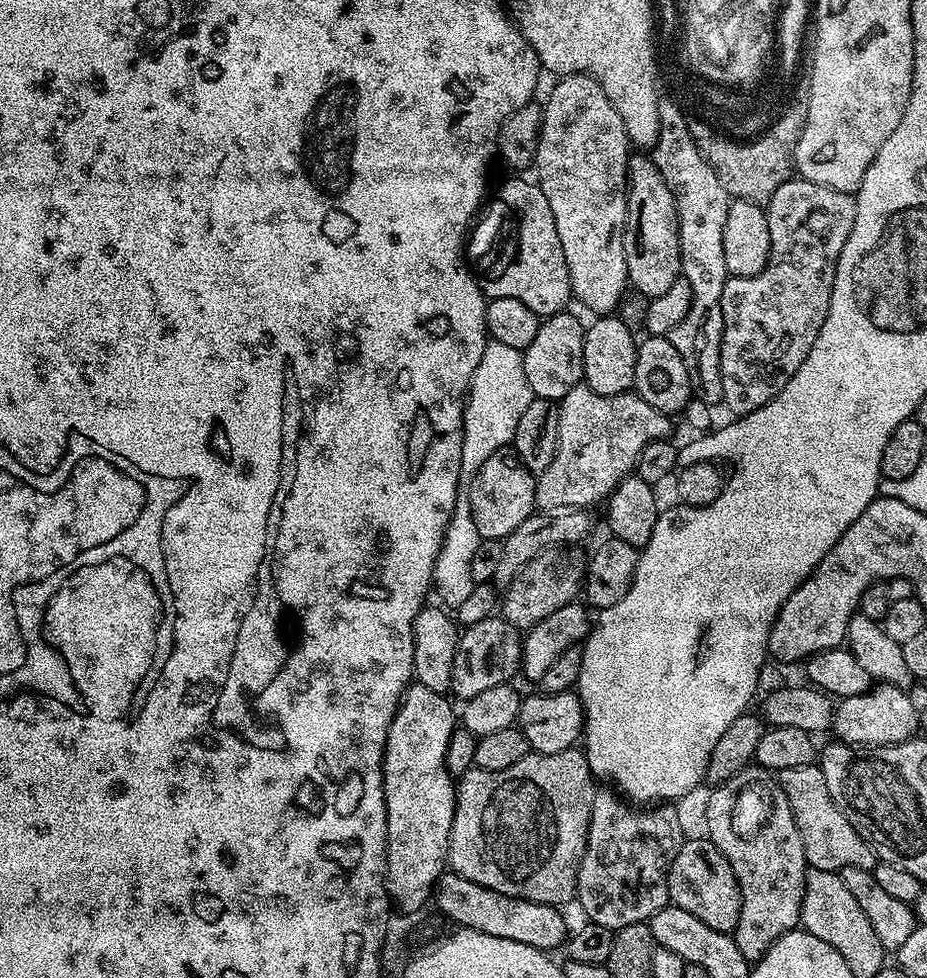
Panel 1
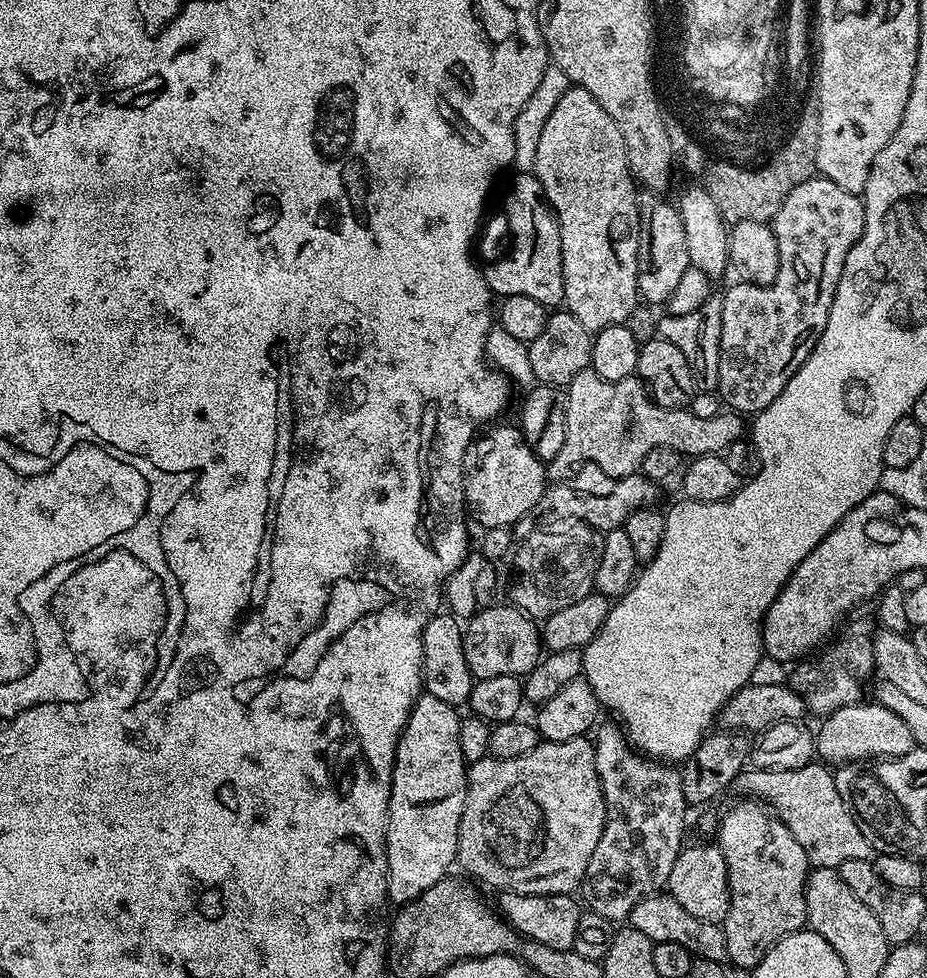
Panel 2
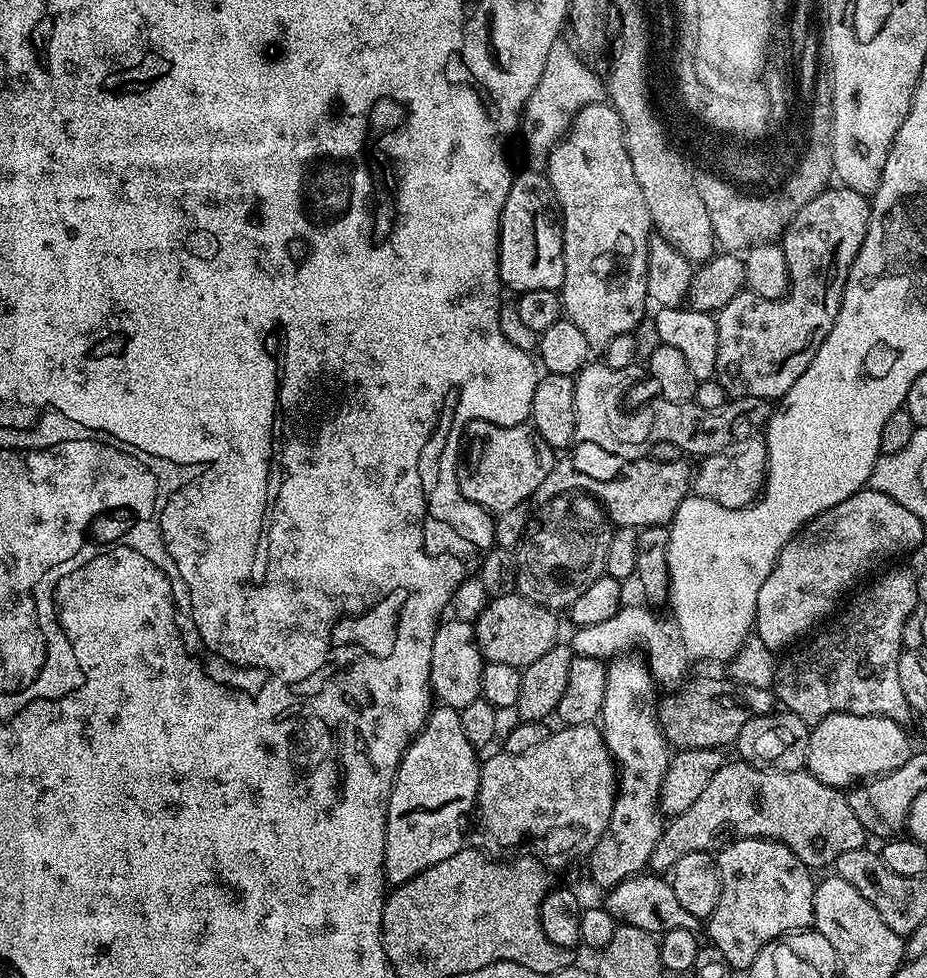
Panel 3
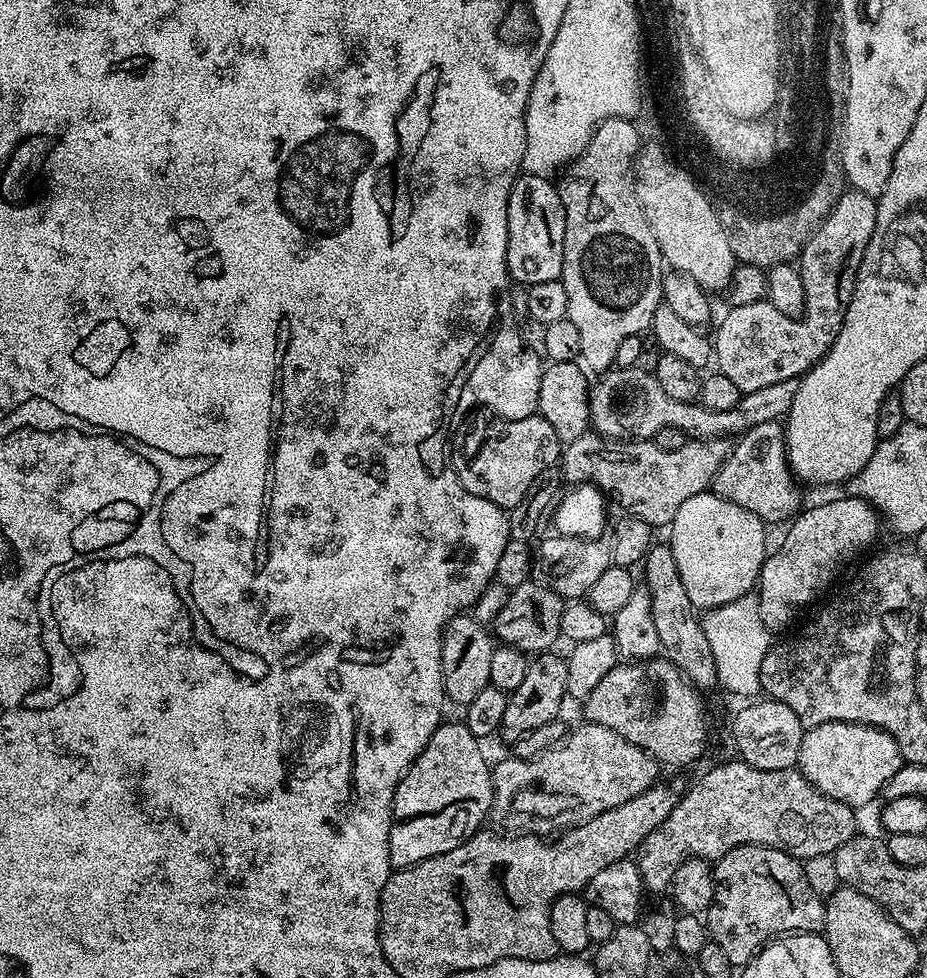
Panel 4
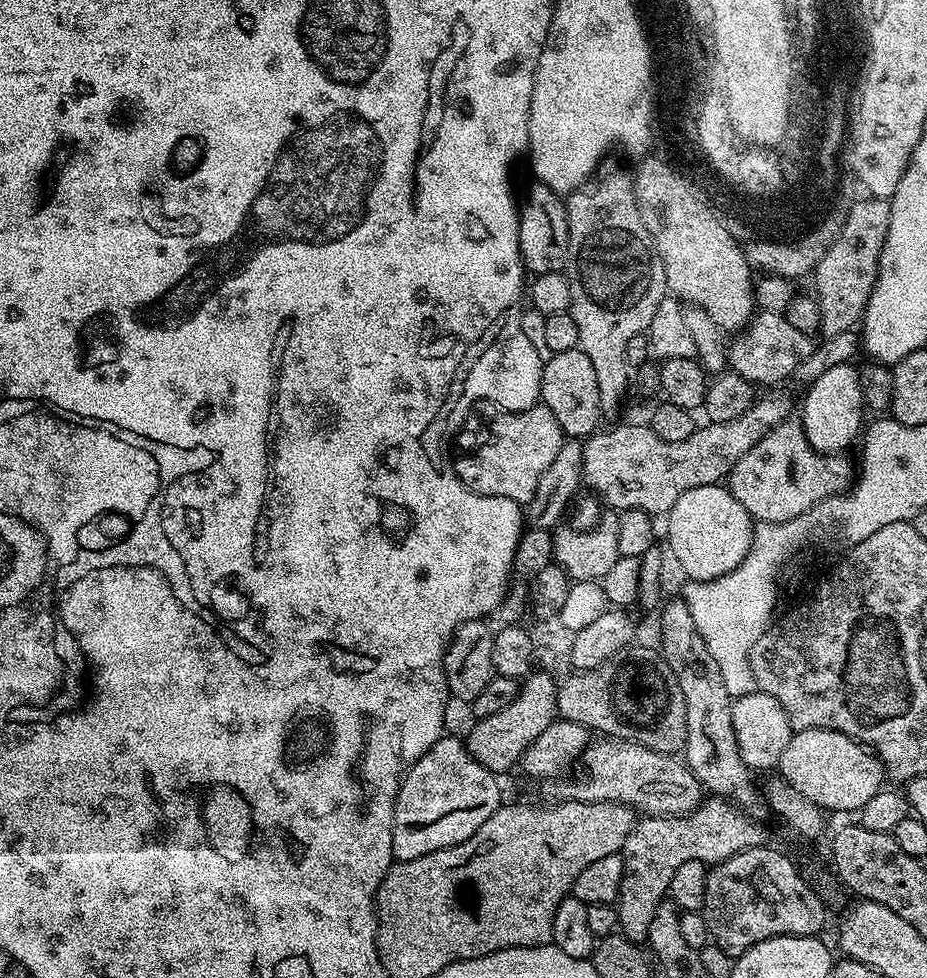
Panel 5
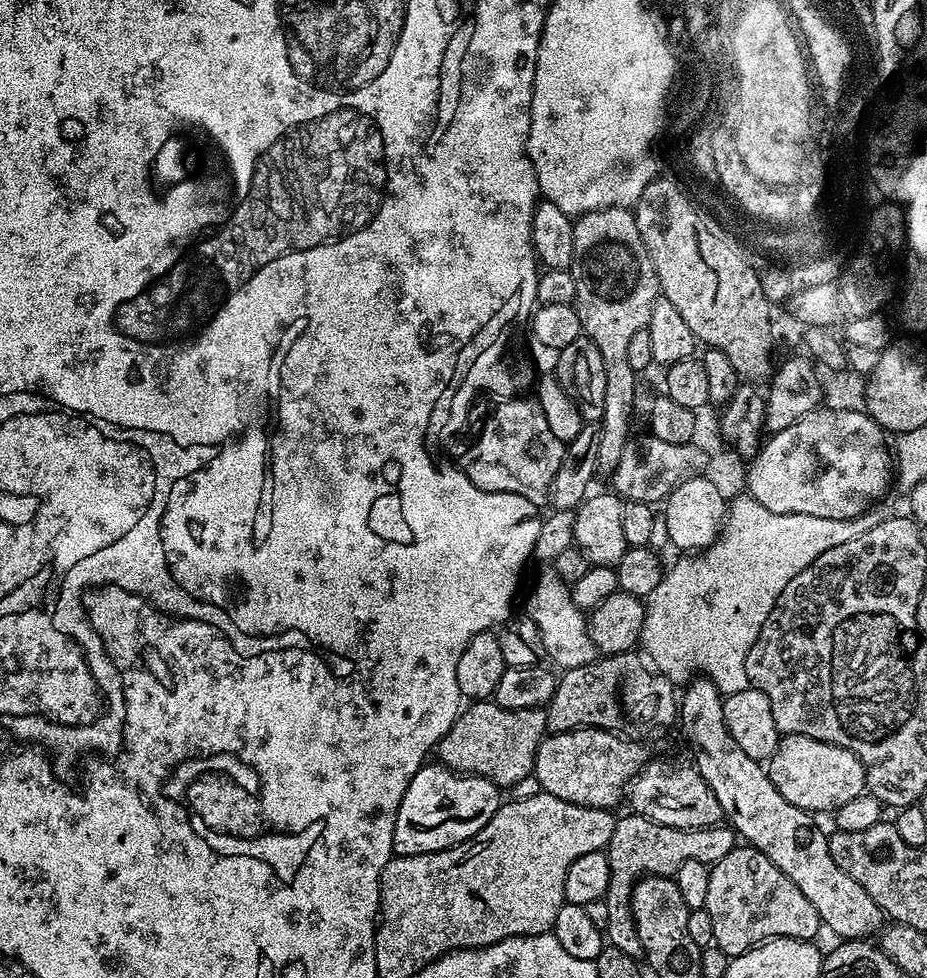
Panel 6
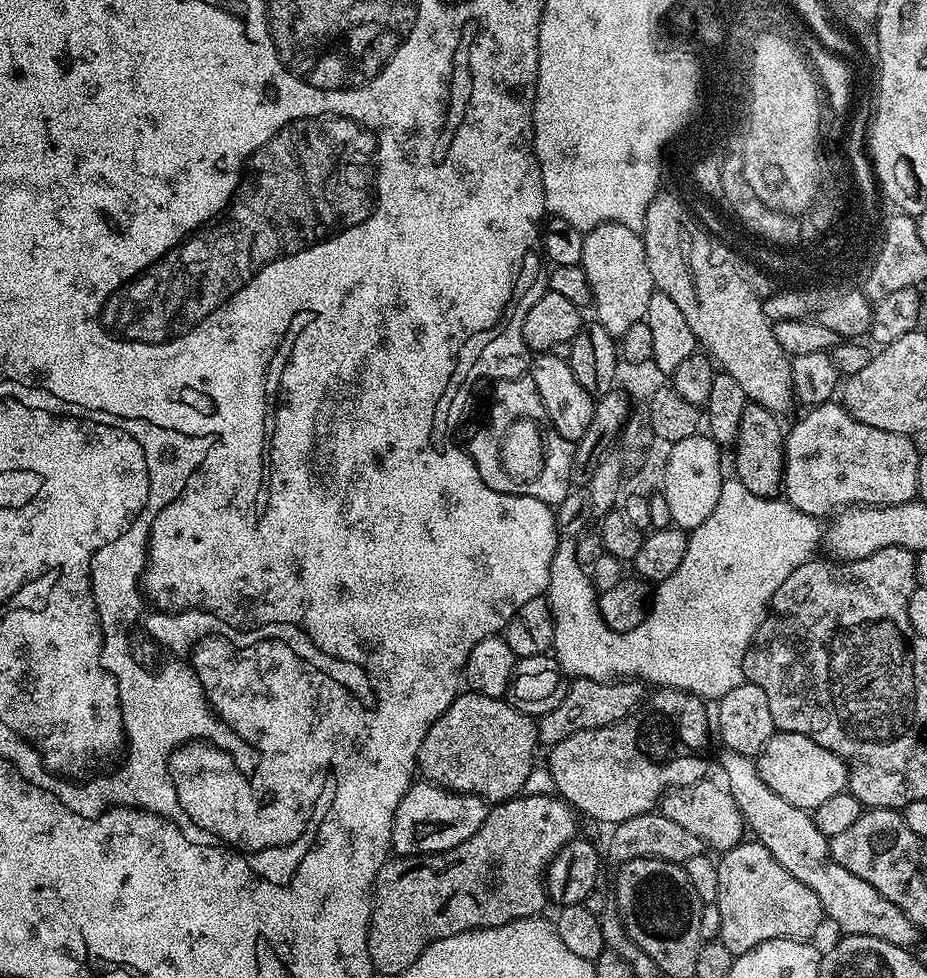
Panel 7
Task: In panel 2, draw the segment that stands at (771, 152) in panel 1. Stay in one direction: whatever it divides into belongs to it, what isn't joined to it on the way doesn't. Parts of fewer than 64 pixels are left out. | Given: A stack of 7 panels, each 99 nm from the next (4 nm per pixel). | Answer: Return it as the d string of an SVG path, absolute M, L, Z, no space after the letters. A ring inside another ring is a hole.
M792 148L780 152L780 156L776 156L776 164L772 164L772 168L764 168L764 172L736 172L736 168L728 168L728 164L716 164L716 168L708 168L708 172L704 172L703 188L729 225L762 224L775 218L790 190L813 179L817 172L816 154L806 154Z

